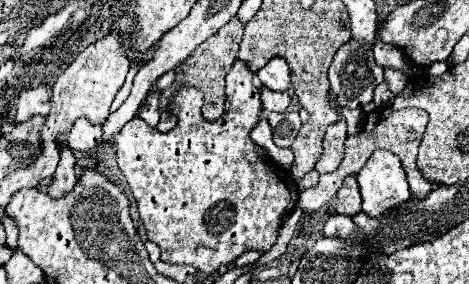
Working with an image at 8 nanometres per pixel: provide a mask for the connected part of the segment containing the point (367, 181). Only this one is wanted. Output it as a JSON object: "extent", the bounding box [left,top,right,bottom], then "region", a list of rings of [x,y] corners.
{"extent":[356,150,410,216],"region":[[[376,150],[356,174],[356,180],[362,194],[362,210],[368,216],[380,216],[410,198],[402,164],[392,152]]]}

